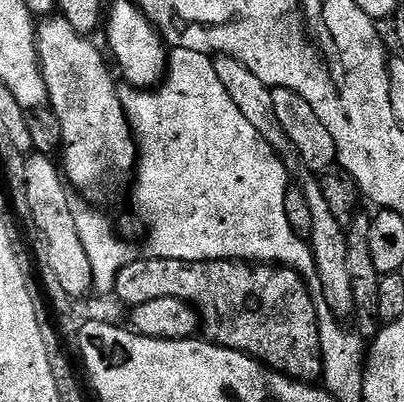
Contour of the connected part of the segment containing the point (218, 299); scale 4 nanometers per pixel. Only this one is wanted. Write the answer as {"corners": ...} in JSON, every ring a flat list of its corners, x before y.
{"corners":[[145,257,146,259,131,258,124,269,116,277,113,298,118,298,120,302,127,303,127,308,132,309,136,305,144,305,144,301,152,301,156,297,176,297,180,301,190,304,198,313,200,320,200,331,211,343,217,343,220,347,227,347,233,351,239,351,245,355,261,361,265,366,282,372,290,379,296,379,300,383,314,383,322,378,322,346,320,345,320,333,318,332,318,307,312,296,306,292,307,280,293,271,291,267,275,265,273,263,248,263,240,259,221,259,220,261,204,261,203,263,189,263,188,261,172,261,171,259,156,259]]}

